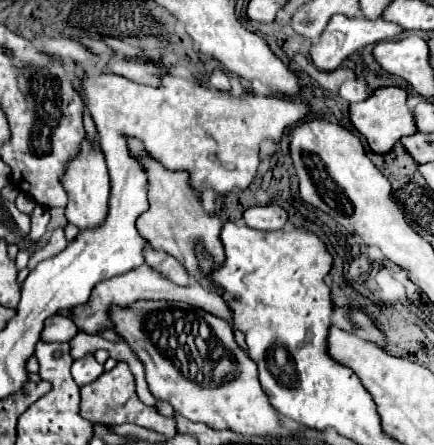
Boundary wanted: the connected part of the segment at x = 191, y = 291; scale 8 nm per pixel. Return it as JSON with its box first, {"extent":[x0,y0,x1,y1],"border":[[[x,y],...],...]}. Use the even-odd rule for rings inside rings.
{"extent":[73,264,233,334],"border":[[[147,264],[139,266],[137,270],[131,270],[123,276],[115,276],[107,282],[101,282],[99,286],[93,288],[91,296],[89,296],[89,302],[85,302],[83,306],[77,306],[73,308],[73,322],[77,324],[77,328],[85,334],[99,334],[101,330],[109,330],[113,326],[113,320],[109,318],[109,308],[111,306],[131,306],[135,304],[137,300],[167,300],[167,302],[185,302],[185,304],[191,304],[195,308],[201,308],[205,312],[211,312],[215,314],[217,318],[223,318],[227,322],[233,324],[233,318],[231,318],[231,310],[229,306],[225,304],[225,300],[217,294],[213,294],[211,290],[203,288],[201,284],[197,284],[195,280],[191,280],[189,286],[175,286],[173,282],[167,282],[167,278],[155,274],[155,270],[151,270]]]}

